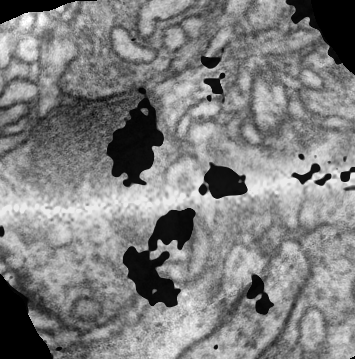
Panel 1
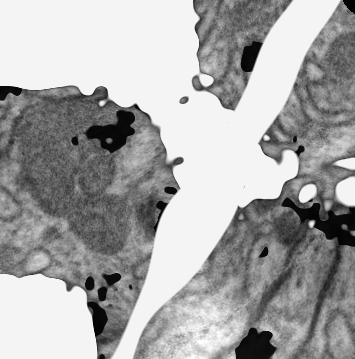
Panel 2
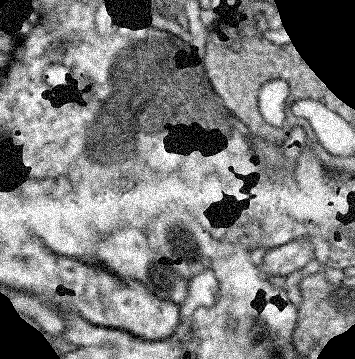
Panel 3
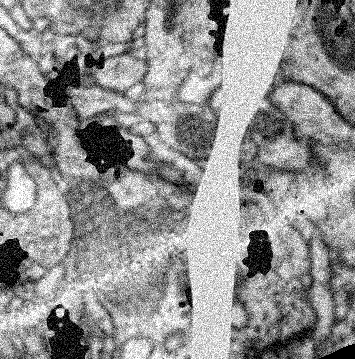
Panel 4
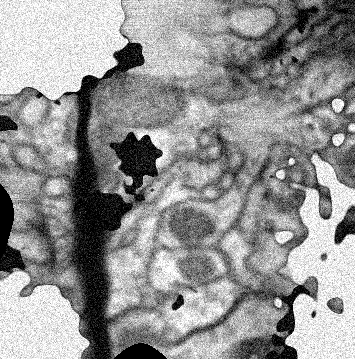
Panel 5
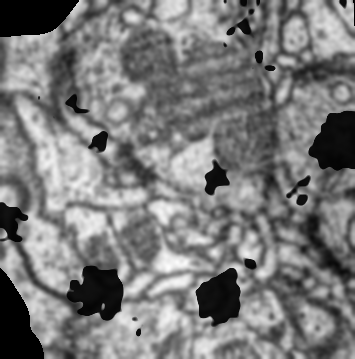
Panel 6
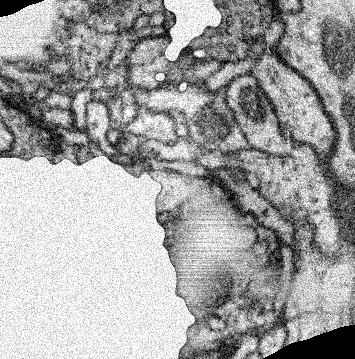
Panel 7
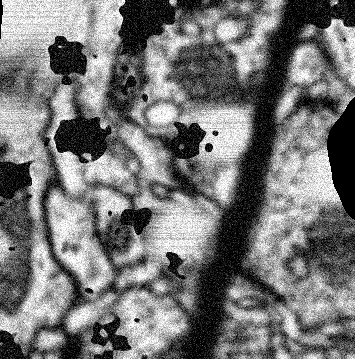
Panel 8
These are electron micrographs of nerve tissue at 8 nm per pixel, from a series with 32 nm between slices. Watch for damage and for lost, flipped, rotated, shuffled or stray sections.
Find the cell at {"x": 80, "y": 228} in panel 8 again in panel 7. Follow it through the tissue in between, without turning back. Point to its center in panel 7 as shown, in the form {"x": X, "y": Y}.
{"x": 300, "y": 116}

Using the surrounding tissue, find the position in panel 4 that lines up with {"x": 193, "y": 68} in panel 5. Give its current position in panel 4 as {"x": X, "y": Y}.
{"x": 40, "y": 179}

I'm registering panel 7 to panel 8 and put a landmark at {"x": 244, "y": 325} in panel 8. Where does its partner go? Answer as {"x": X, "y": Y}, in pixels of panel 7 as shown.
{"x": 35, "y": 64}

